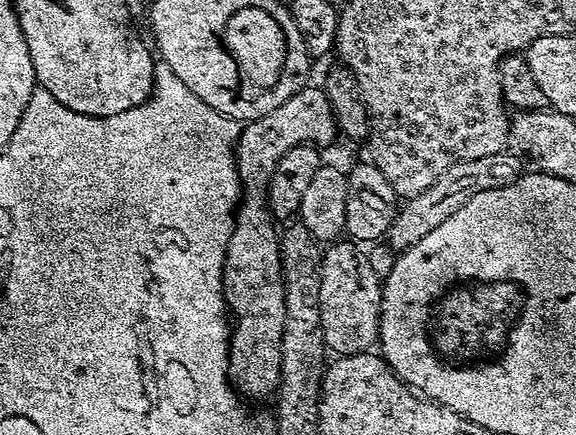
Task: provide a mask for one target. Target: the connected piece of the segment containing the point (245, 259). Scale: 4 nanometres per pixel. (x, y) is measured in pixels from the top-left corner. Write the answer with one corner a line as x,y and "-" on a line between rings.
306,86
295,93
283,106
271,110
271,114
263,114
263,118
250,120
242,127
241,136
237,140
235,155
237,158
237,173
241,179
243,199
235,216
233,233
225,255
225,269
221,275
223,295
228,311
234,317
241,316
231,328
229,338
229,379
235,382
242,393
249,396
265,396
274,391
281,379
281,331
285,317
285,285
281,282
281,250
279,247
279,232
269,215
265,189
269,179
283,154
300,144
316,145
317,140
325,136
325,112
327,116
327,101
320,91
313,86

